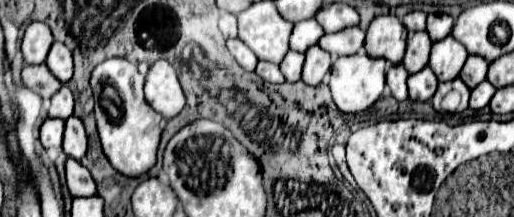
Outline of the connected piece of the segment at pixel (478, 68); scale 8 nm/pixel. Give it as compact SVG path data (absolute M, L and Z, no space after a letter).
M470 55L466 59L466 65L460 73L460 79L470 87L474 89L476 85L480 85L484 79L486 79L486 71L488 71L488 63L486 59L478 59L478 55Z

